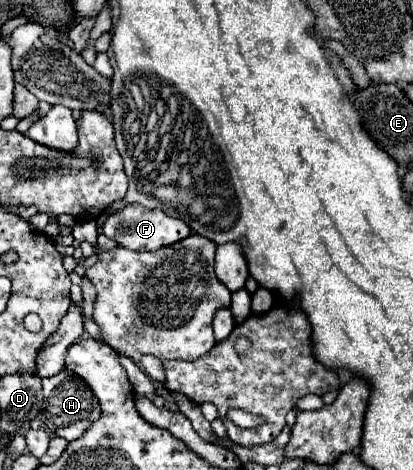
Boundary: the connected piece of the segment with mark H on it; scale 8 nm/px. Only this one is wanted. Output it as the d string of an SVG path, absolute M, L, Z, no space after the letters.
M62 369L58 375L42 379L42 389L44 389L44 403L38 419L42 427L46 427L46 431L64 437L66 441L78 439L88 429L88 425L100 417L100 403L96 401L96 395L88 387L88 383L78 375L74 375L70 369Z

